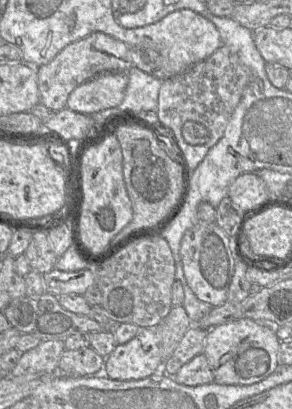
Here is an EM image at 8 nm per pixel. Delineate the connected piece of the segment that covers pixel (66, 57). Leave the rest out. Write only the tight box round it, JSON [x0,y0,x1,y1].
[37,32,133,112]

